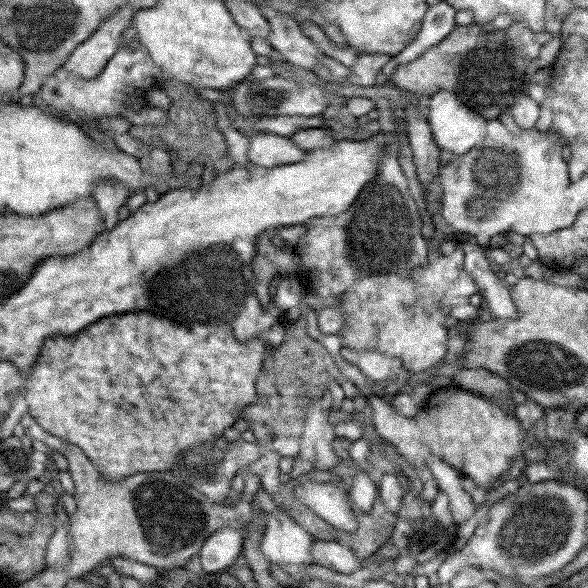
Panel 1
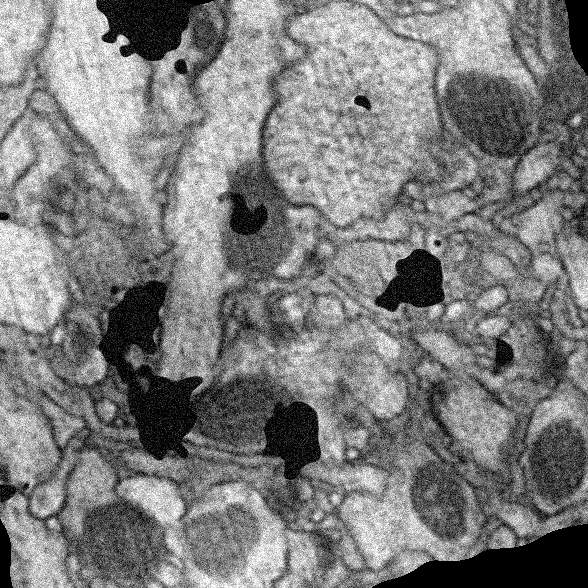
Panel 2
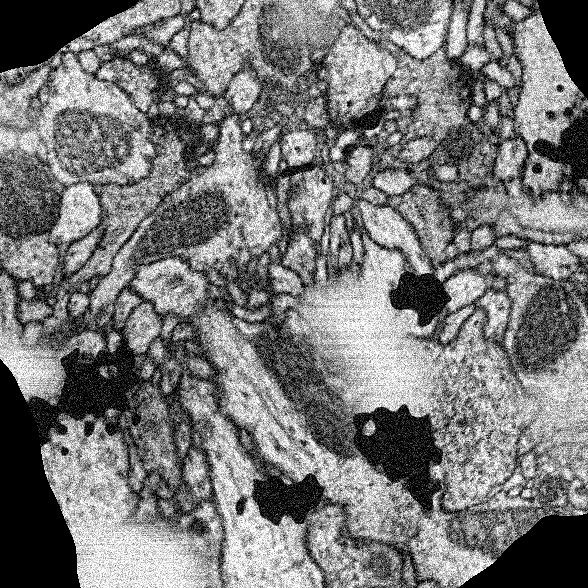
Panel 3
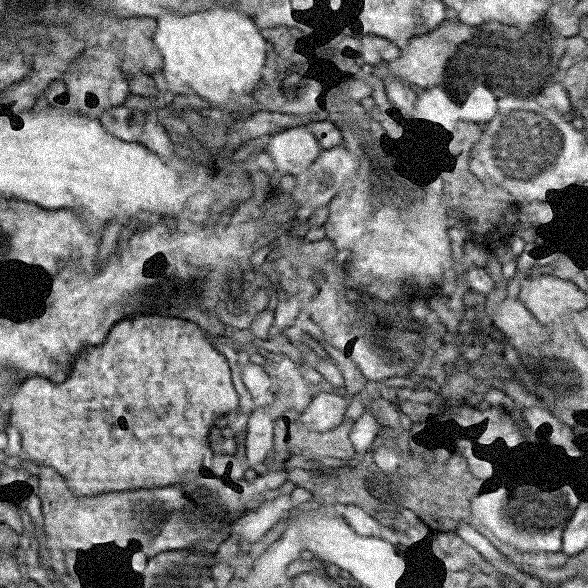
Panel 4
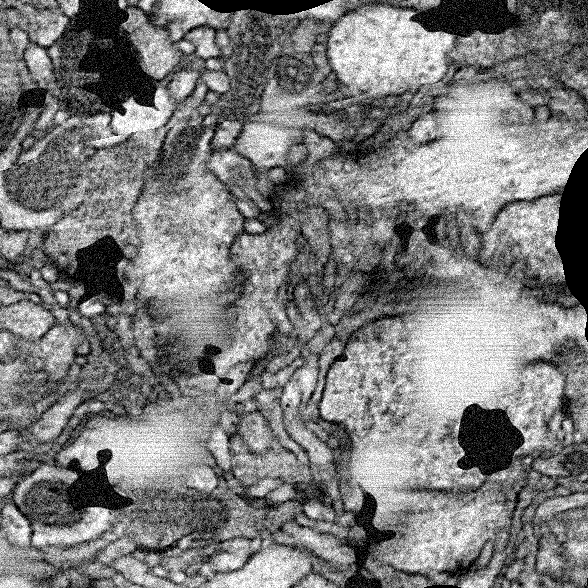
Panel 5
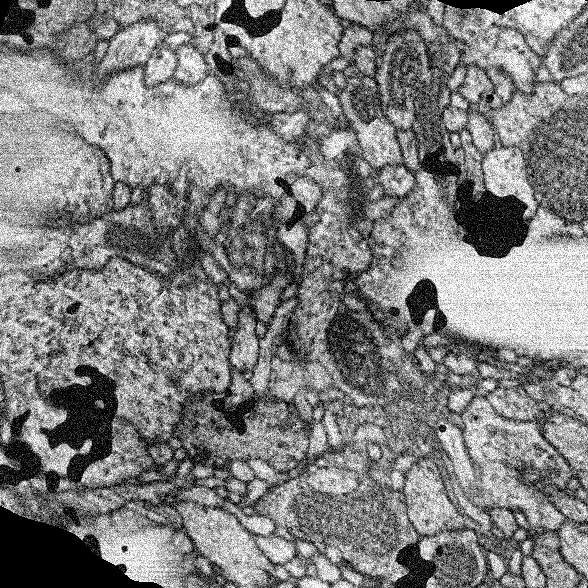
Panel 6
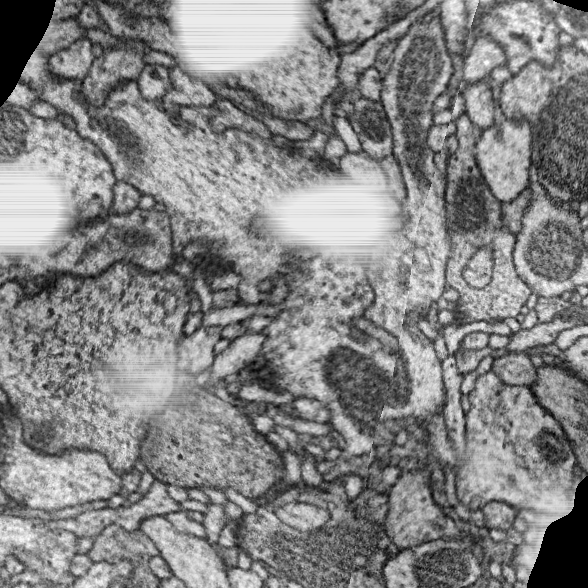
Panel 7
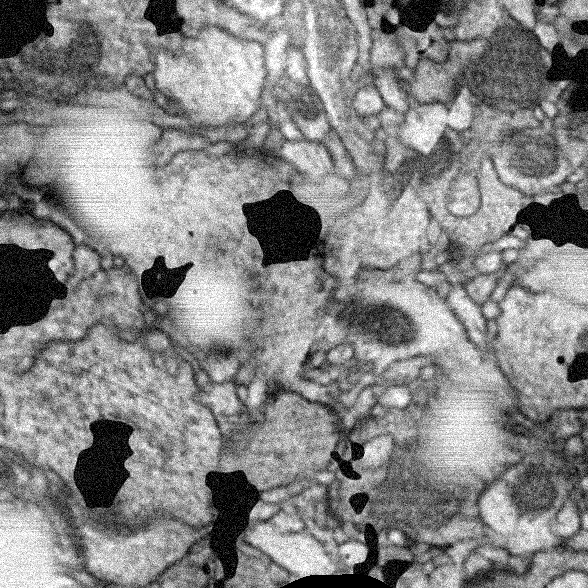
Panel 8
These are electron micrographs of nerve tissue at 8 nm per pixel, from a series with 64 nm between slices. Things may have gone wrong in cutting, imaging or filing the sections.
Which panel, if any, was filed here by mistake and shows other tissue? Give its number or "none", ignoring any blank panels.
none

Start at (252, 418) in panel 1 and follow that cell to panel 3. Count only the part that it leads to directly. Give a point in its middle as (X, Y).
(349, 281)

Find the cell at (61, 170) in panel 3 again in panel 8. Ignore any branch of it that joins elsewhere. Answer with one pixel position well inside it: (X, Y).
(529, 162)

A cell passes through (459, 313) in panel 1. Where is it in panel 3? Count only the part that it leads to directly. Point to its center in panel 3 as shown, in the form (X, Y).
(248, 143)

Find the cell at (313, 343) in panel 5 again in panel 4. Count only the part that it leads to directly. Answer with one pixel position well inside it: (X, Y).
(282, 344)

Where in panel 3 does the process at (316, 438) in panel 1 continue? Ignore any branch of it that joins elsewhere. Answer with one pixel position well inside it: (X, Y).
(386, 277)

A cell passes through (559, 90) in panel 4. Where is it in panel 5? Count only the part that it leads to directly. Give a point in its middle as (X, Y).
(44, 120)

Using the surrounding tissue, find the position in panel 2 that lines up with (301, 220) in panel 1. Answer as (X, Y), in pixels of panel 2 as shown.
(221, 338)

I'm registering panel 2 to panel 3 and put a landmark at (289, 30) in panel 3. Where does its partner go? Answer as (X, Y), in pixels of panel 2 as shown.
(451, 504)

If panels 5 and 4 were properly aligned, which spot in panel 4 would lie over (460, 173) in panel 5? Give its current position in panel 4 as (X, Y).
(118, 181)

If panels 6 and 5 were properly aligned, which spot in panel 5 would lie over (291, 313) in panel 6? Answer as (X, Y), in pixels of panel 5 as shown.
(280, 327)

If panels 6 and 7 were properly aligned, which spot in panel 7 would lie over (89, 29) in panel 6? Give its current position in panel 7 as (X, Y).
(82, 22)

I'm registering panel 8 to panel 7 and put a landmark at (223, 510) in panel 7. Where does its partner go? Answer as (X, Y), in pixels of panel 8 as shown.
(309, 494)

